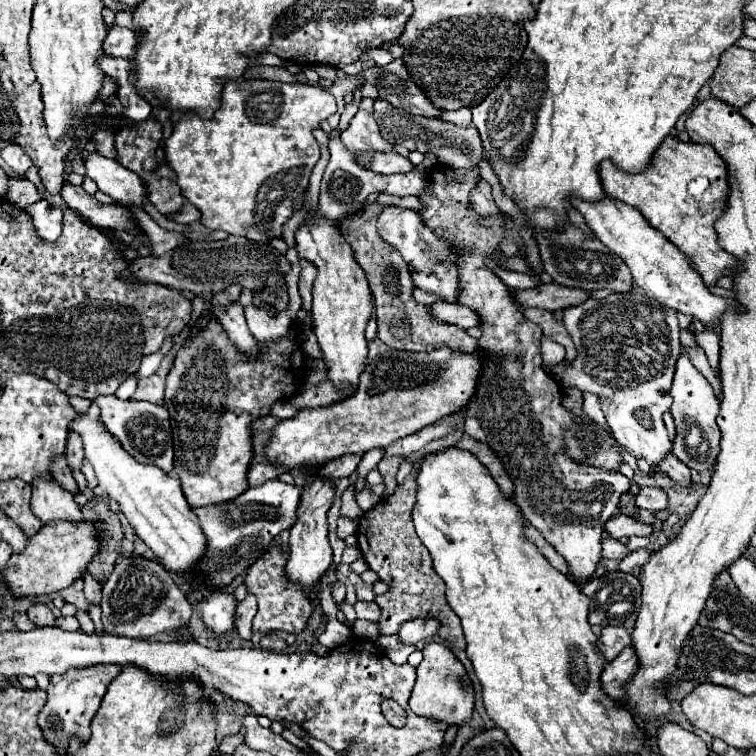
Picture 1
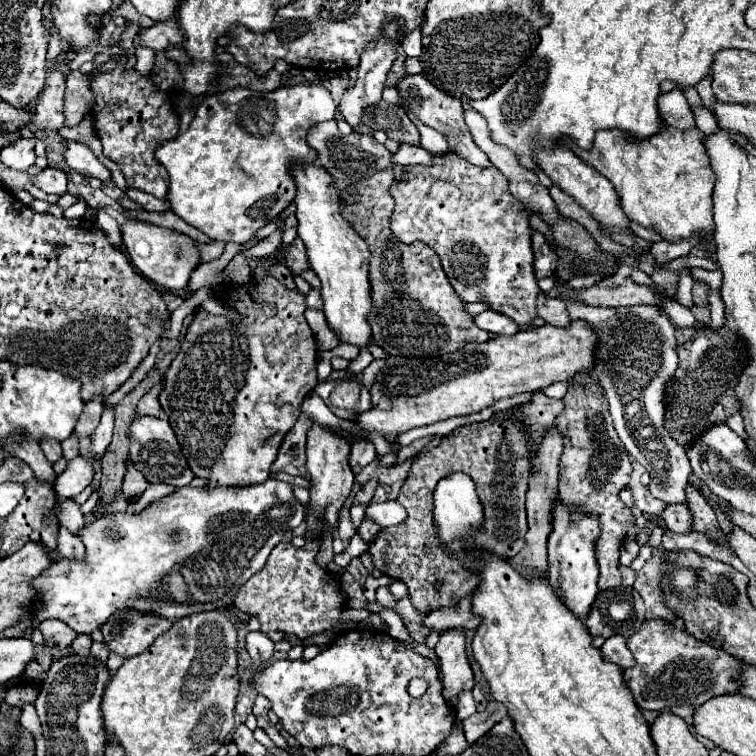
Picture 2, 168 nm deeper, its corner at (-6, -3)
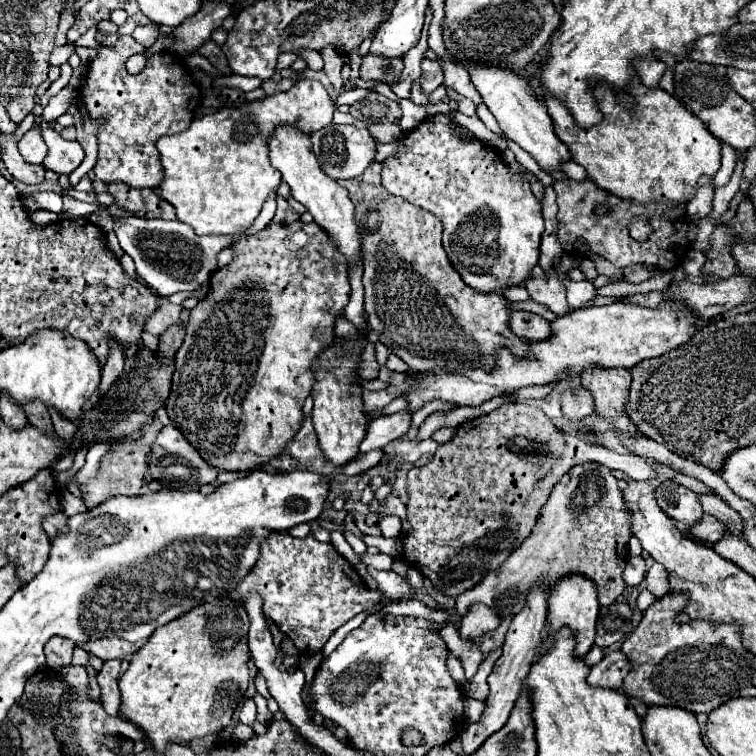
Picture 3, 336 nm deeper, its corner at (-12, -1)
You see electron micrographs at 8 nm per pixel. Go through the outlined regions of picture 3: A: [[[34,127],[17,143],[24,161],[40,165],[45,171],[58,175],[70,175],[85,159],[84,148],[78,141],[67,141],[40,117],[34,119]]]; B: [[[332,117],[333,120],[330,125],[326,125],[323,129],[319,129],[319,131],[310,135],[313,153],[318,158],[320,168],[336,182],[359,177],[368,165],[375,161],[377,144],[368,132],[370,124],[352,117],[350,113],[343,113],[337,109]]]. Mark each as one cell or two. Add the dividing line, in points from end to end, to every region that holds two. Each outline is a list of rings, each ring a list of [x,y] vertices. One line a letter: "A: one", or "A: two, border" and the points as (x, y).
A: two, border (36, 125), (46, 147), (46, 154), (41, 163)
B: two, border (331, 122), (335, 124), (352, 123), (367, 128)

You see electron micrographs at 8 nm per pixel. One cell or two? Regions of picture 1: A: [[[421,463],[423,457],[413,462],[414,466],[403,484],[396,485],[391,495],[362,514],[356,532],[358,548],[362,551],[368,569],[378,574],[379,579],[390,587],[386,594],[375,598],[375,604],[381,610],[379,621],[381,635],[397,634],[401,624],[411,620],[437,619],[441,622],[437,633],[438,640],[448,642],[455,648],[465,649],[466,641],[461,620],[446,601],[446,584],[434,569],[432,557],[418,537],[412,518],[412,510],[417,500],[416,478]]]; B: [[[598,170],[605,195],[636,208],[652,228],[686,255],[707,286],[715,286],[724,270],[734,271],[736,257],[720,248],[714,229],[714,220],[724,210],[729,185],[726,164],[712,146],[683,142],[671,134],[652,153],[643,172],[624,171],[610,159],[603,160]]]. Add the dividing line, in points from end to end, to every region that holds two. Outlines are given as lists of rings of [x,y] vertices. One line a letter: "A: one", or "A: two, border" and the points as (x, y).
A: one
B: one

